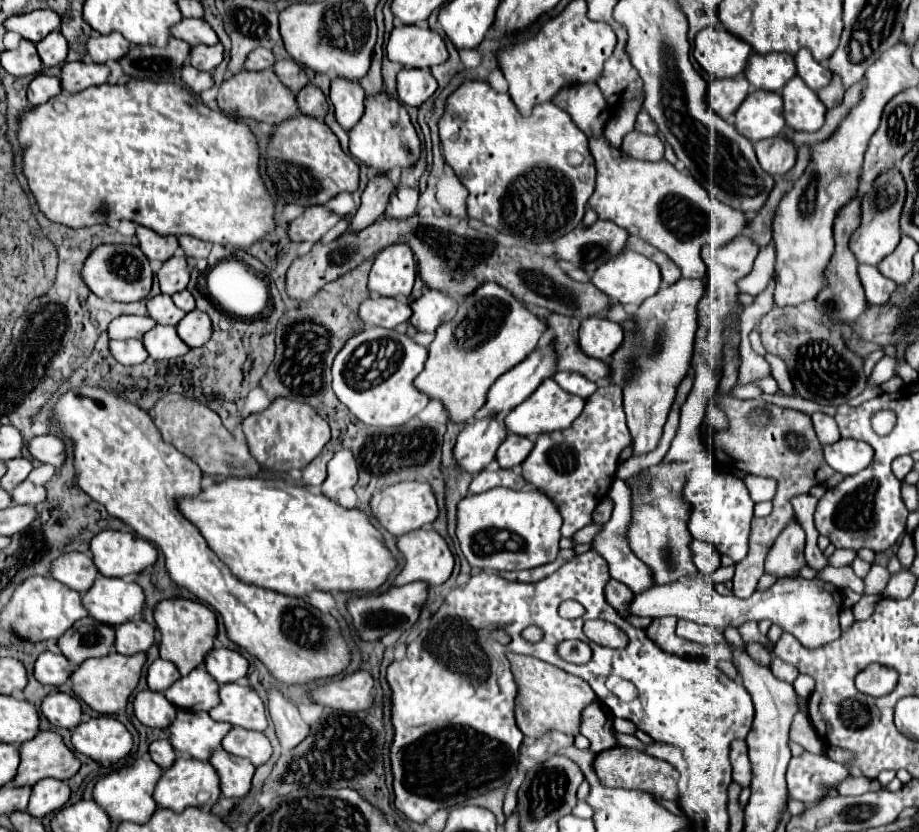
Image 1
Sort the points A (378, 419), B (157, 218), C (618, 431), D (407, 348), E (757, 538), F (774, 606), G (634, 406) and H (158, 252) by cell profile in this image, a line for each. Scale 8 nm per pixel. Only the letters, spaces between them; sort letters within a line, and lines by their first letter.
A D
B
C
E
F
G
H

